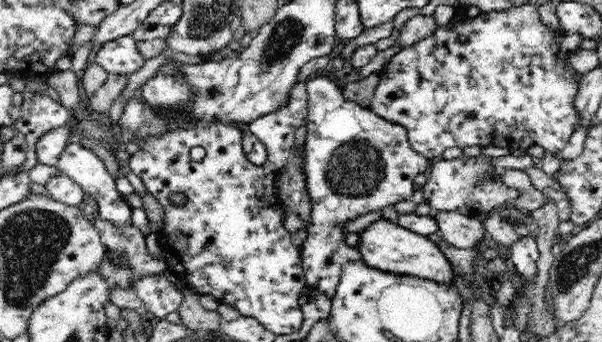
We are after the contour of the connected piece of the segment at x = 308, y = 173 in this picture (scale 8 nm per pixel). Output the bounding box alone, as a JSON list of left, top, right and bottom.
[300,73,428,300]

